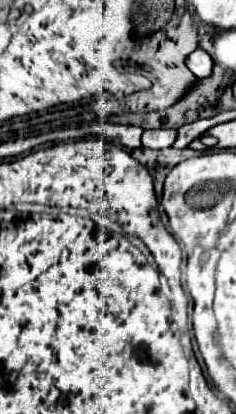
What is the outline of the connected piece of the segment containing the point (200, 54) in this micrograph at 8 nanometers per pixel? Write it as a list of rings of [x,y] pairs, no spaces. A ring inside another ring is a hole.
[[[194,50],[188,58],[186,58],[186,66],[190,68],[190,72],[196,78],[206,78],[208,74],[212,74],[212,58],[202,50]]]

